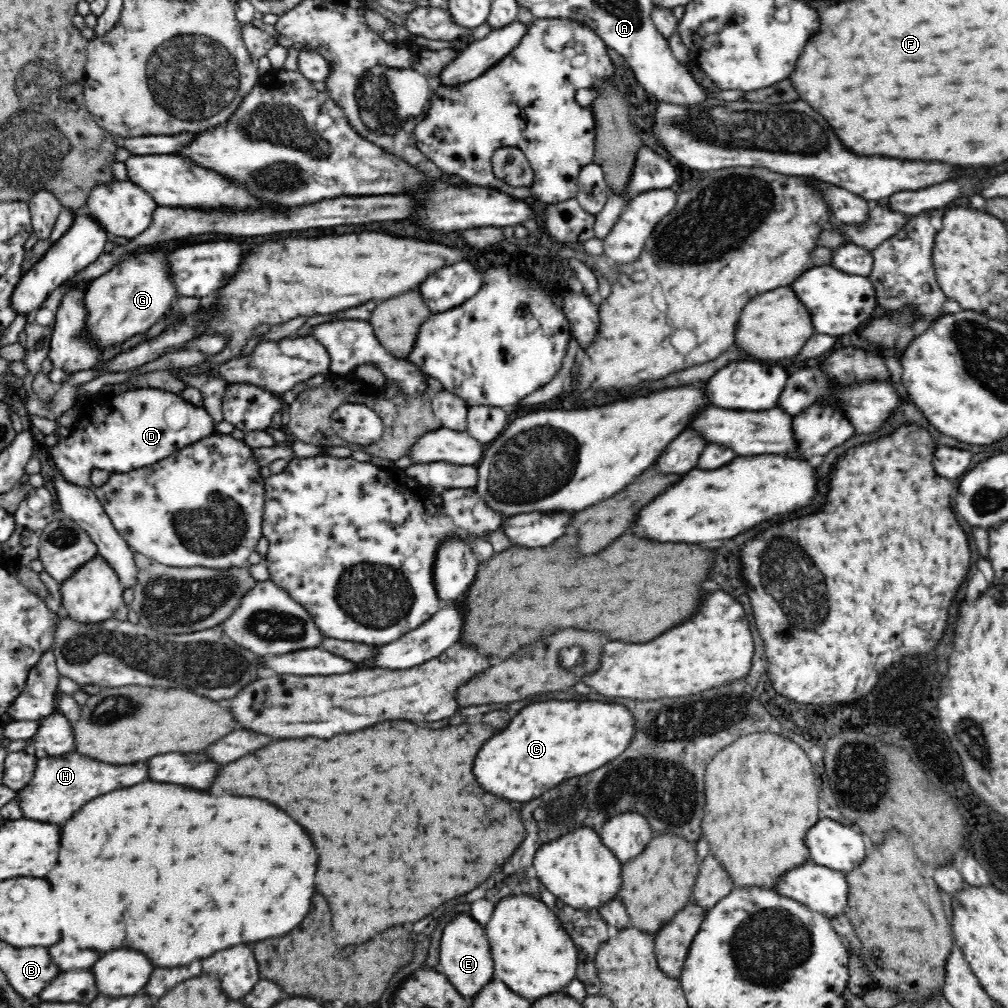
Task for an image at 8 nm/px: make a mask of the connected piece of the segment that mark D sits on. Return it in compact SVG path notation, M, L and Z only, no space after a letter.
M146 387L118 394L96 394L81 401L78 420L70 434L58 439L44 453L56 466L56 472L74 486L91 486L88 475L94 470L127 474L150 466L177 450L215 433L213 418L182 397L165 389Z

